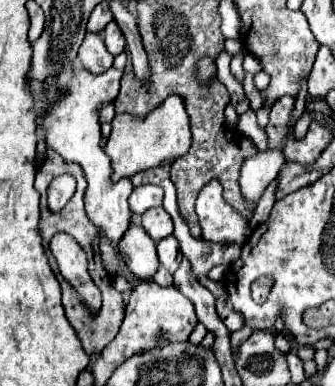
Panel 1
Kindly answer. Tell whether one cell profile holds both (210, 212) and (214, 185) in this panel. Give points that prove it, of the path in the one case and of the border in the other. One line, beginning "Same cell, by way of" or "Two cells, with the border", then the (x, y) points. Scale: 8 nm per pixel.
Same cell, by way of (214, 202)

